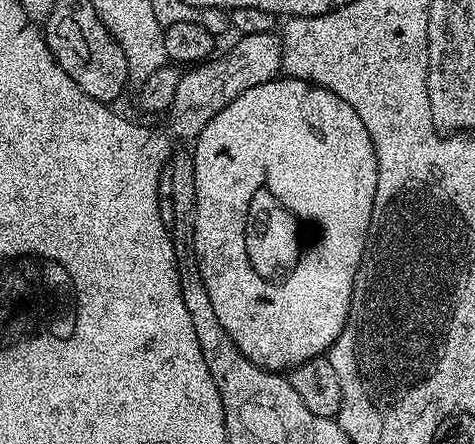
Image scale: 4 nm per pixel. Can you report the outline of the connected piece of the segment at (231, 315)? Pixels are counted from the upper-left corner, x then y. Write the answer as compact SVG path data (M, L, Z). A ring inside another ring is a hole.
M287 75L277 76L266 83L258 83L258 87L250 87L238 95L195 138L196 153L191 154L193 161L194 184L197 188L197 219L192 232L192 246L202 271L202 279L206 283L206 292L210 294L210 303L214 306L214 315L218 315L218 323L226 327L226 335L234 339L238 351L246 355L258 367L273 371L291 371L315 357L323 357L332 348L332 344L343 331L348 315L342 315L342 309L350 311L352 306L352 292L356 282L356 273L360 270L364 244L368 241L370 231L370 215L374 207L374 195L378 187L378 163L374 143L362 123L358 119L358 111L346 103L338 95L321 85L314 85L311 81L299 81L297 77ZM282 265L300 265L284 287L270 287L257 278L257 273L272 273Z

